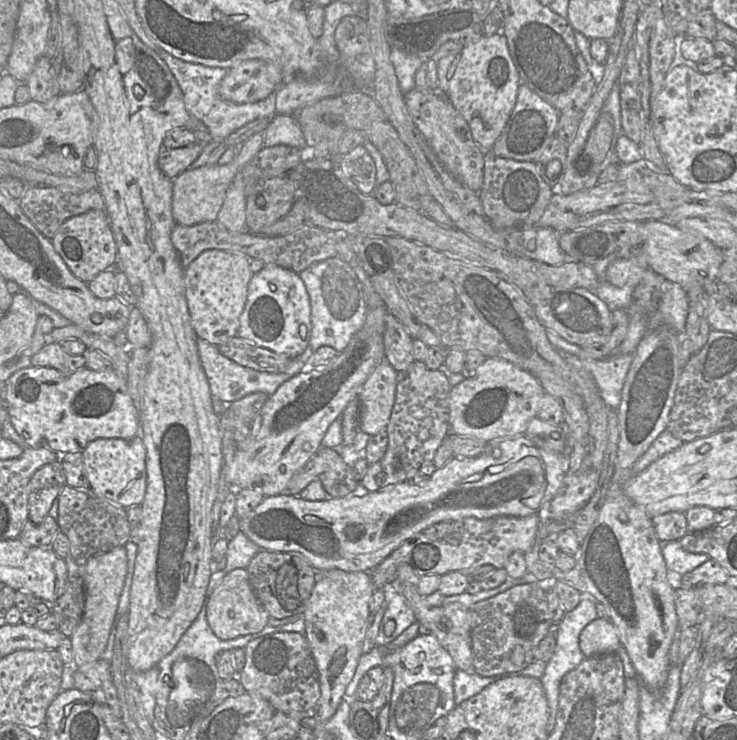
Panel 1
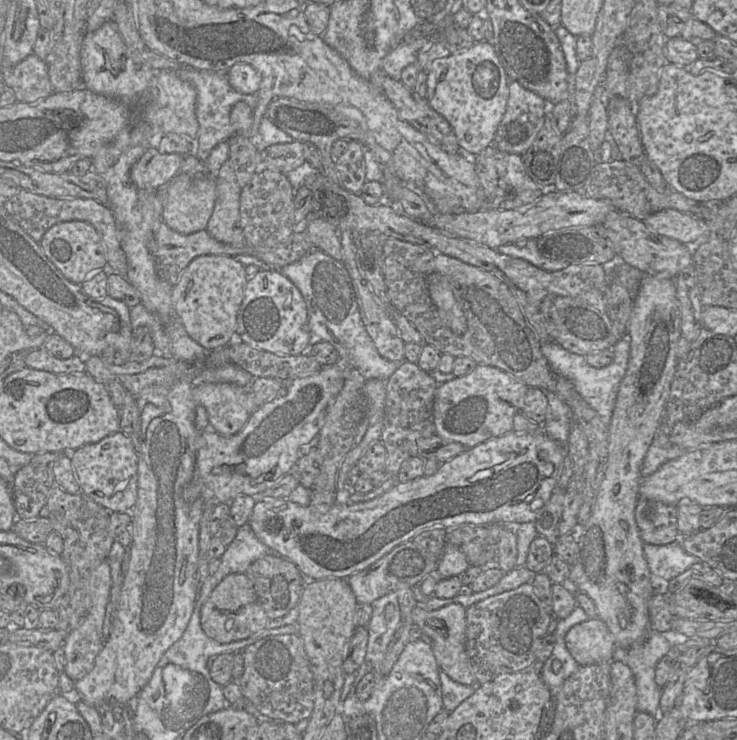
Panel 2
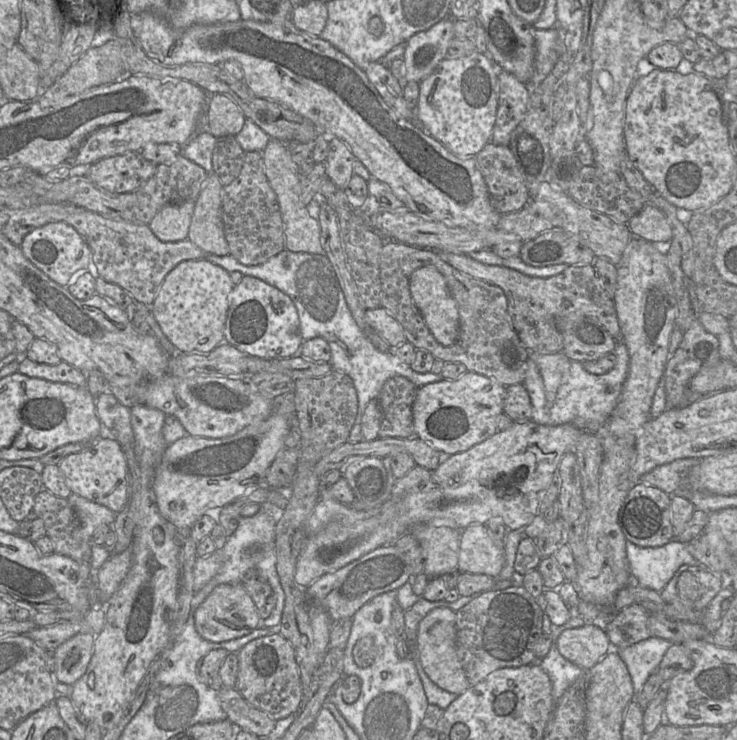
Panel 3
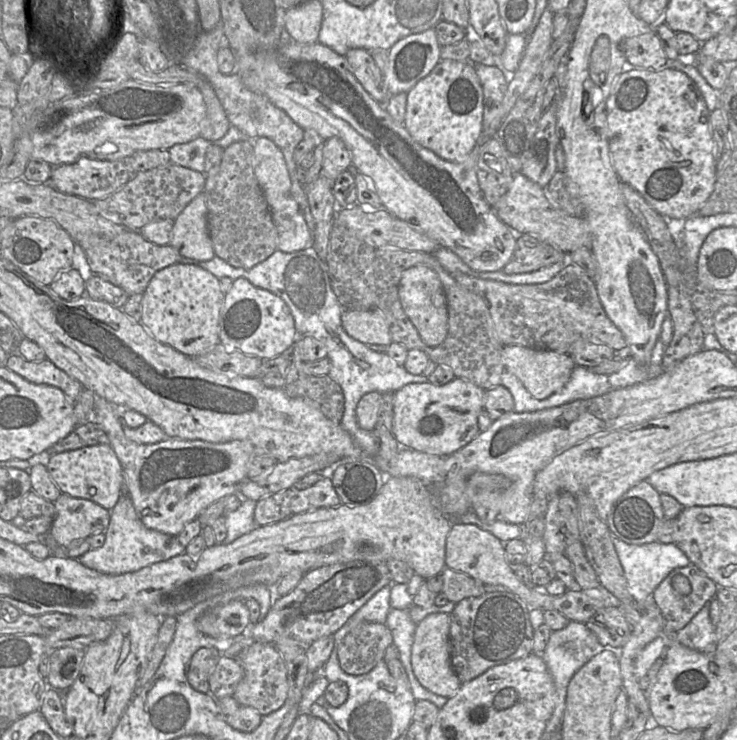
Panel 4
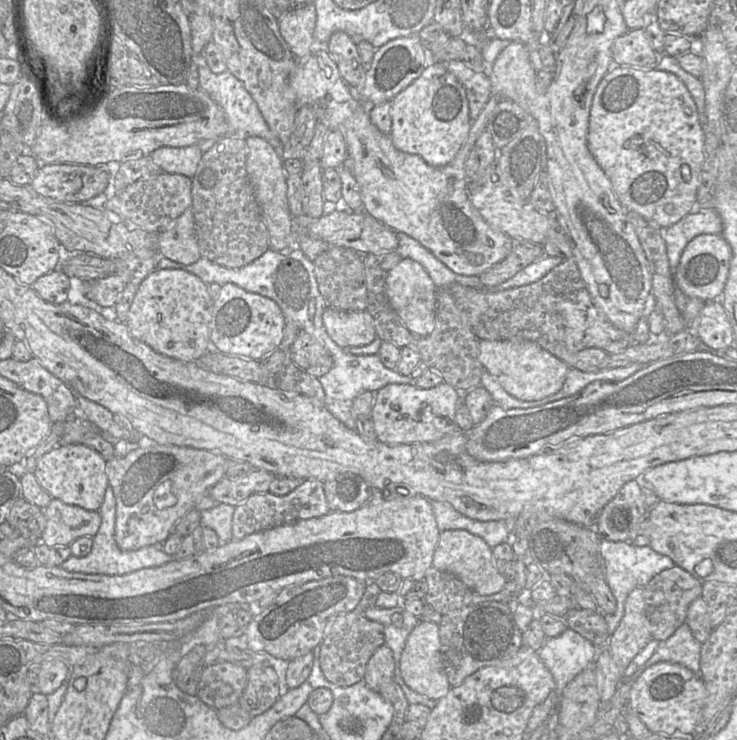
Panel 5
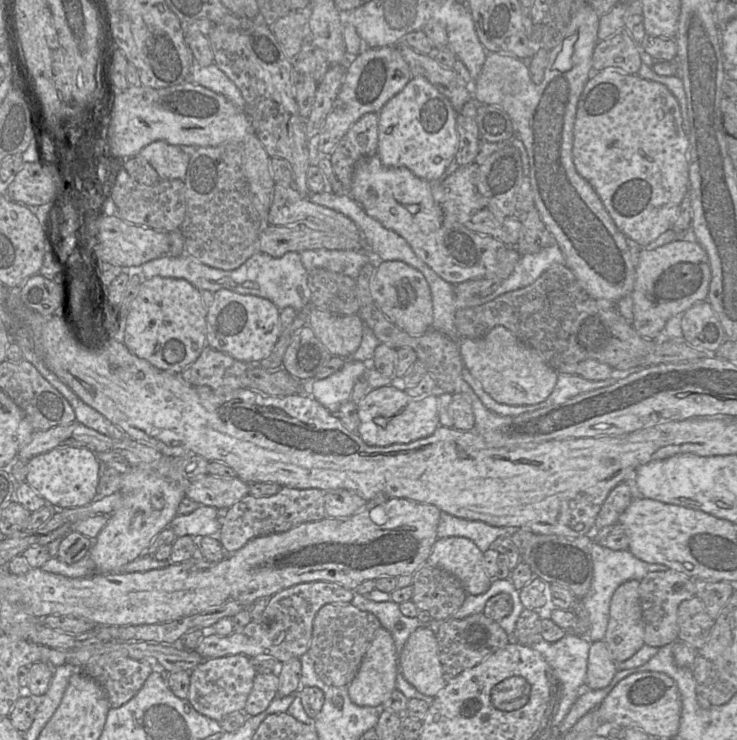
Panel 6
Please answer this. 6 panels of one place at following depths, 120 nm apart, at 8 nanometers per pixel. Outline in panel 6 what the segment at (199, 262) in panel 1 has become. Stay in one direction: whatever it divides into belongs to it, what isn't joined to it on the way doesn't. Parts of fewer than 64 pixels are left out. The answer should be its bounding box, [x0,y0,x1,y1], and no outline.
[122,276,207,374]

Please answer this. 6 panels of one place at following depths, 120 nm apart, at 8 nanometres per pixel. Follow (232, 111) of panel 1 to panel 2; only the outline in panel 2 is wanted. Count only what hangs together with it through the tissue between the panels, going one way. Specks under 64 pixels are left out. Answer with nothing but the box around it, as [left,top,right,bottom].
[177,66,257,162]

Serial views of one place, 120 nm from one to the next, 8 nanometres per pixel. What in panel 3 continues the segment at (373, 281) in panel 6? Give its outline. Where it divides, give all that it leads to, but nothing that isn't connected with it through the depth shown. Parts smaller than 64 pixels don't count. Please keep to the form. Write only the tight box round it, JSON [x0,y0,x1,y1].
[409,266,459,346]

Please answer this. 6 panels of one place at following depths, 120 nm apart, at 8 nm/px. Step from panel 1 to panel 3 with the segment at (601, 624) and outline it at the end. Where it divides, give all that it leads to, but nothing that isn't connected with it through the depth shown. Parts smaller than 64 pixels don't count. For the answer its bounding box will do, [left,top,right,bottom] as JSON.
[557,624,613,672]

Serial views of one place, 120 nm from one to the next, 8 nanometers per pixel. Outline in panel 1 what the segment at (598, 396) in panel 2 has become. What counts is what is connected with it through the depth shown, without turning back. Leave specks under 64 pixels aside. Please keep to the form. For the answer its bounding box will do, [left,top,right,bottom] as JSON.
[547,330,634,410]

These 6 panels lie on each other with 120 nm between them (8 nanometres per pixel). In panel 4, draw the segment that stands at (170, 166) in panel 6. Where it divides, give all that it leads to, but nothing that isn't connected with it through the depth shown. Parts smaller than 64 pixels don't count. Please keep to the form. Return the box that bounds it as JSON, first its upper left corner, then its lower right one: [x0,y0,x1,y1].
[168,135,211,173]

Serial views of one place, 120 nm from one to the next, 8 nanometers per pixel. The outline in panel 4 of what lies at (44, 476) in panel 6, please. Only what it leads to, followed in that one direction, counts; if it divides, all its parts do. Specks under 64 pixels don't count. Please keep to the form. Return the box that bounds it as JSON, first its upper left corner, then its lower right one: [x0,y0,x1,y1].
[46,444,122,511]

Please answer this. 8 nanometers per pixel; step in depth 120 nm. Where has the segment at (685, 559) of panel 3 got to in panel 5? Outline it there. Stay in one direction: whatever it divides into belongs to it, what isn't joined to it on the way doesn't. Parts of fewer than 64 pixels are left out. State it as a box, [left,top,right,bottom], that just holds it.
[599,538,676,635]

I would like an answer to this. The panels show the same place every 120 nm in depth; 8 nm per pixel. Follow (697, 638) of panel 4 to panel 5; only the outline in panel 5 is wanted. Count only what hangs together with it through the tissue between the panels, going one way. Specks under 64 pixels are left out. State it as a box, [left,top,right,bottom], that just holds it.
[637,623,702,675]

